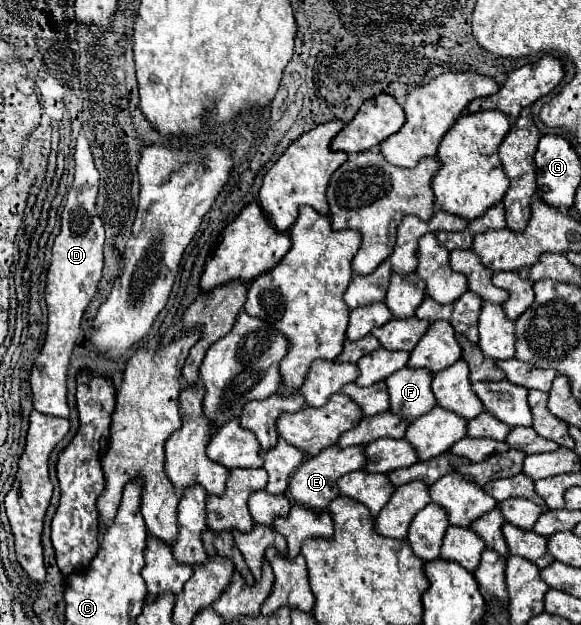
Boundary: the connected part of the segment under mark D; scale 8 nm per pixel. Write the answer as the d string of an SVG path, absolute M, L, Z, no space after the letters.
M83 135L77 137L75 145L75 179L67 193L67 203L61 213L61 231L53 243L53 259L47 271L45 303L49 311L47 337L39 357L31 369L31 391L33 407L39 413L69 419L67 405L67 367L75 347L75 339L81 333L81 319L95 297L101 271L103 271L103 241L105 229L95 211L95 197L99 187L99 171L95 169L89 143Z

